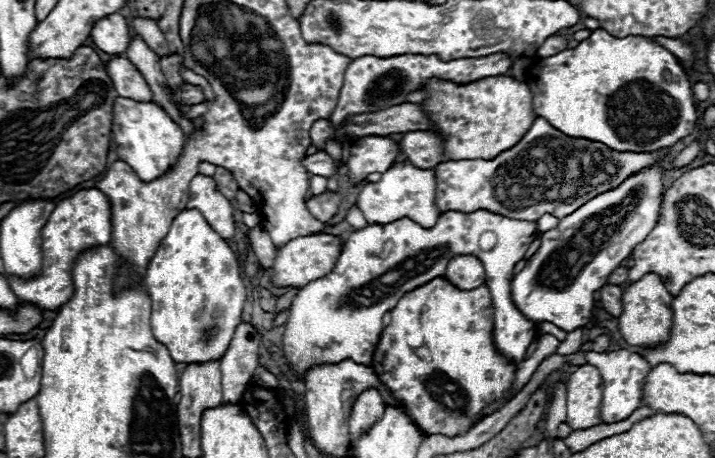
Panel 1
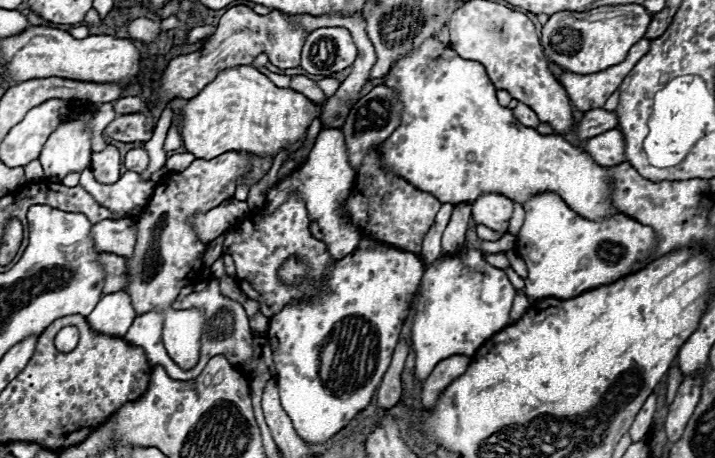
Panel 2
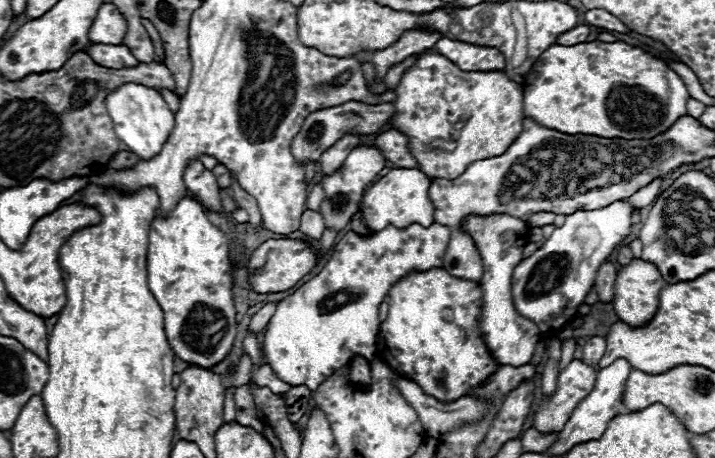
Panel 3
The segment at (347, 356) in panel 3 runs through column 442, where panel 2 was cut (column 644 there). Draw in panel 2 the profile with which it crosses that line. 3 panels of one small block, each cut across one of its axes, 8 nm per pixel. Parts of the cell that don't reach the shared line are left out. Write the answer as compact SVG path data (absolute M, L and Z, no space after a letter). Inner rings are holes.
M540 192L534 194L530 200L524 202L524 224L520 232L516 234L516 246L514 250L528 266L528 278L526 278L526 296L530 300L554 296L554 298L574 298L582 292L588 292L590 288L598 288L604 284L612 284L618 278L626 276L624 272L630 268L636 268L650 252L654 252L654 232L636 222L634 218L626 214L610 214L604 220L588 220L576 214L566 206L566 202L554 194L554 192Z

